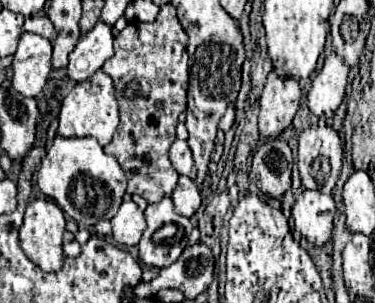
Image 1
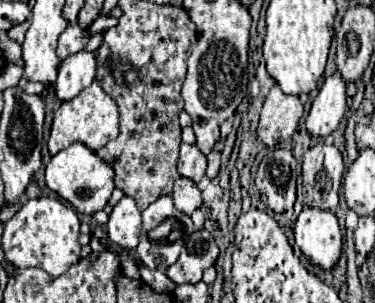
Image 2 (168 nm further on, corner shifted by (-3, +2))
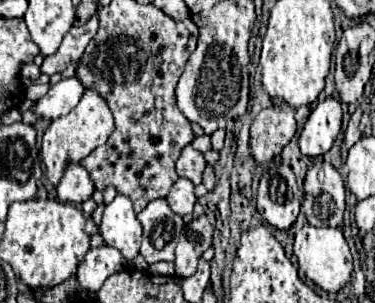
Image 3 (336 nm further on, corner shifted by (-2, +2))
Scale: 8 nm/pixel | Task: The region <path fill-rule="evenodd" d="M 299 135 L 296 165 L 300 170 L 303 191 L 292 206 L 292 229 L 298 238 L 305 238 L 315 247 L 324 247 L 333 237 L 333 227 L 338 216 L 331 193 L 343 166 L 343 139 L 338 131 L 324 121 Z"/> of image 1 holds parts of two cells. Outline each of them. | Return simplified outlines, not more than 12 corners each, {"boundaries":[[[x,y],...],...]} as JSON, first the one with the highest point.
{"boundaries":[[[321,121],[299,135],[303,189],[331,194],[341,134]],[[303,189],[292,206],[298,238],[324,247],[338,213],[331,194]]]}

